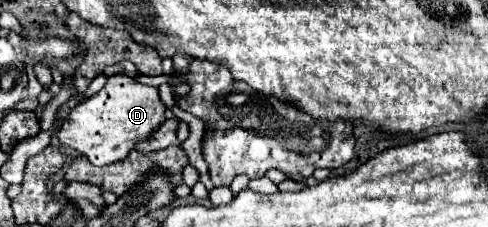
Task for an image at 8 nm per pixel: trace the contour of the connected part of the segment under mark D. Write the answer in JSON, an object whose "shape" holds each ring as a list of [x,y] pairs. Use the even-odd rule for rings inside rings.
{"shape":[[[114,74],[98,94],[72,108],[58,132],[58,140],[78,150],[94,166],[108,166],[124,160],[140,140],[156,132],[164,124],[164,112],[166,106],[158,96],[158,88],[144,86],[126,74]]]}

